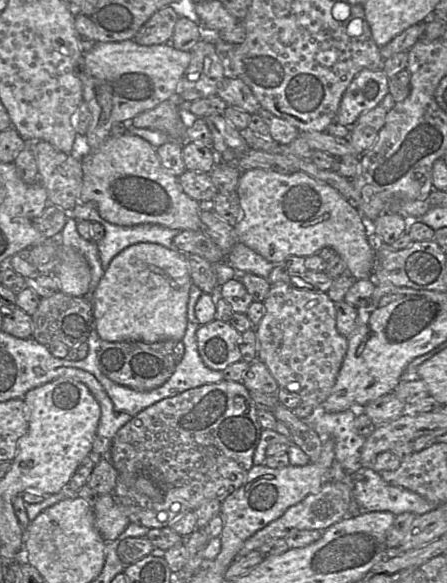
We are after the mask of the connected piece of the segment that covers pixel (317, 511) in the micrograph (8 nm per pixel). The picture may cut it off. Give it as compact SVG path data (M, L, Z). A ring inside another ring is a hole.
M333 481L326 482L319 493L311 494L300 503L289 507L281 517L249 537L239 551L238 557L243 557L253 550L258 550L264 543L271 539L286 538L288 535L294 535L302 530L325 531L330 526L350 516L349 506L351 499L352 492L350 492L348 486L334 483Z

